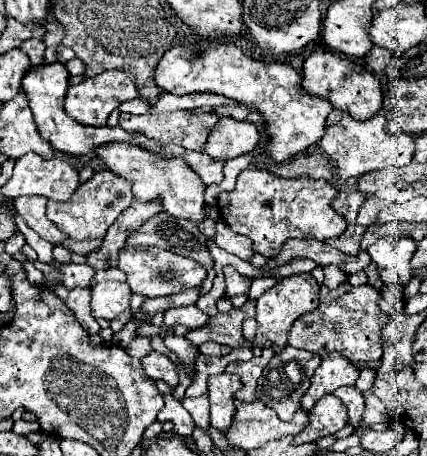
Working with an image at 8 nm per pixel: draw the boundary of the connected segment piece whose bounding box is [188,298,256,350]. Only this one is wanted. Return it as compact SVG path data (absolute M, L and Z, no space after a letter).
M248 298L244 308L232 308L230 312L220 312L218 316L210 318L210 322L204 328L190 330L188 340L194 346L200 346L202 342L214 340L218 344L230 346L230 350L236 350L244 344L242 322L244 322L244 318L254 316L254 310L256 310L256 300Z

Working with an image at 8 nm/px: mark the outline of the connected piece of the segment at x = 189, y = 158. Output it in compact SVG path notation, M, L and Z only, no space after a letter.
M182 148L182 160L186 160L186 164L202 178L202 182L208 186L208 184L218 184L222 182L224 174L222 174L222 168L224 164L222 162L212 162L212 158L208 158L208 154L204 152L190 152L190 150L184 150Z

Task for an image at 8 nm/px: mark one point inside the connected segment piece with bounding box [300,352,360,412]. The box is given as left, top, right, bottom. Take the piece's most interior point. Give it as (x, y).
(334, 371)

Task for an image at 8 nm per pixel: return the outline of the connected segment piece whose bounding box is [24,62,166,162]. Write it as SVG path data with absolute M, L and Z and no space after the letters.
M44 64L40 68L32 68L26 76L24 76L24 94L28 96L32 114L34 114L34 122L38 124L38 132L44 140L48 140L52 144L52 148L74 156L82 162L92 160L96 156L96 148L110 144L110 142L126 142L126 144L134 144L134 146L144 146L144 150L152 152L152 154L166 154L166 148L160 146L156 150L156 142L152 142L150 138L146 138L144 134L136 134L136 132L126 132L120 126L110 128L110 126L102 126L102 128L94 128L94 126L84 126L74 122L72 118L66 116L64 110L64 98L66 98L66 90L68 90L68 70L64 68L64 64Z

